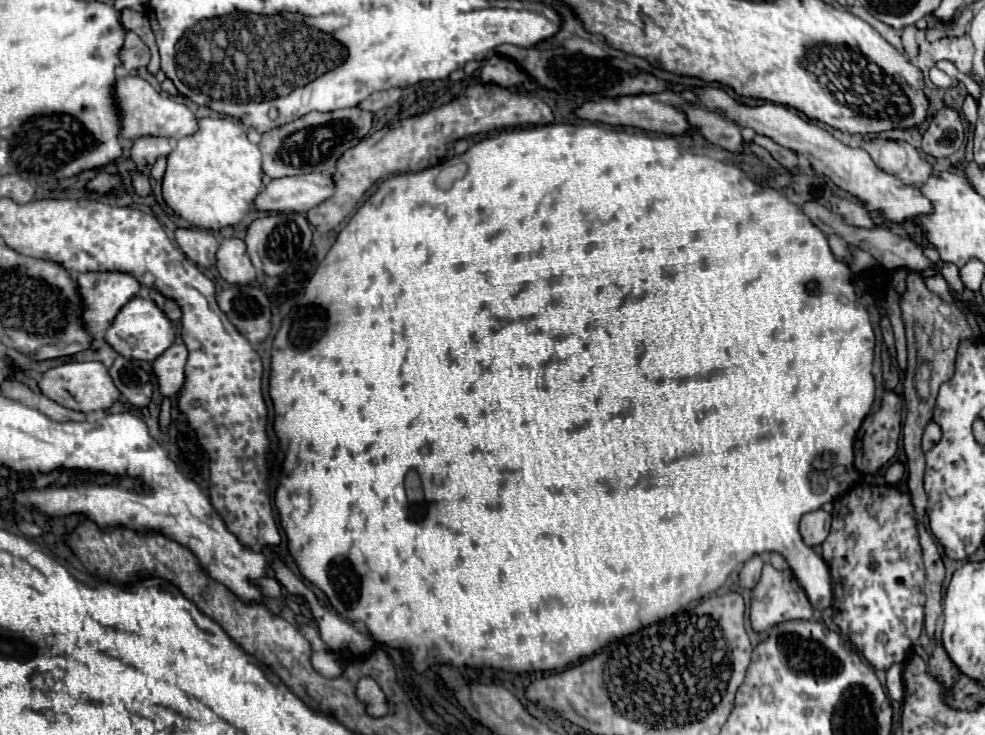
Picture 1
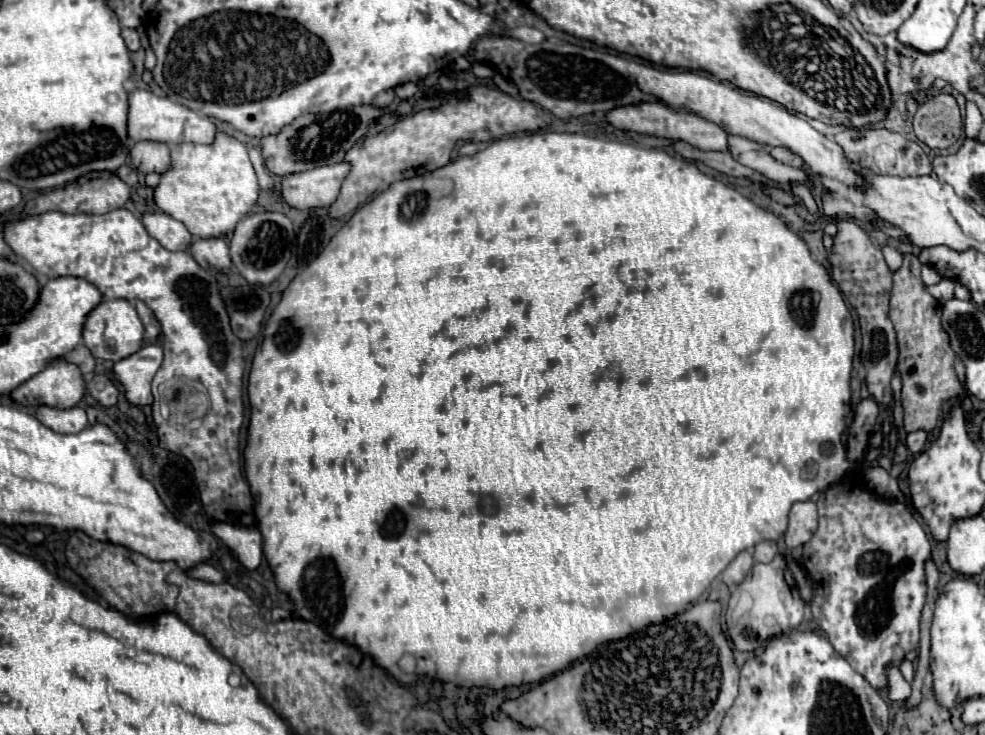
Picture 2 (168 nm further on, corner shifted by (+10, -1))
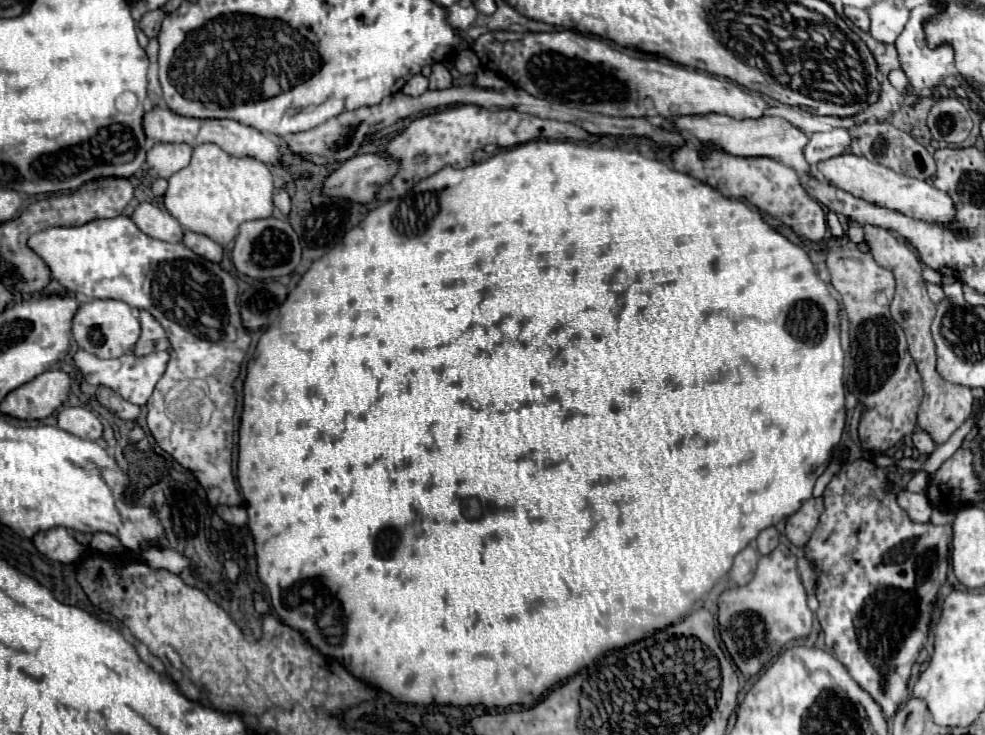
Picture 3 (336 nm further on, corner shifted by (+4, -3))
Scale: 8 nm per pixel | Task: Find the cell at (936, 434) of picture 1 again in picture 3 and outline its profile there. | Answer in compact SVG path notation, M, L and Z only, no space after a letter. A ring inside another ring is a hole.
M917 430L917 432L913 432L911 440L913 440L915 448L917 448L921 454L931 454L931 452L935 450L935 442L931 440L931 436L929 436L925 430Z

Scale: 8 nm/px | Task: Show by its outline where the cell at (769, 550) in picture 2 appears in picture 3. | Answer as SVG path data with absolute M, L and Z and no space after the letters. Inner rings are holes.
M769 526L769 528L765 528L765 530L759 532L759 536L757 536L757 550L759 550L759 554L773 552L777 548L777 544L779 544L779 532L777 532L777 528Z

